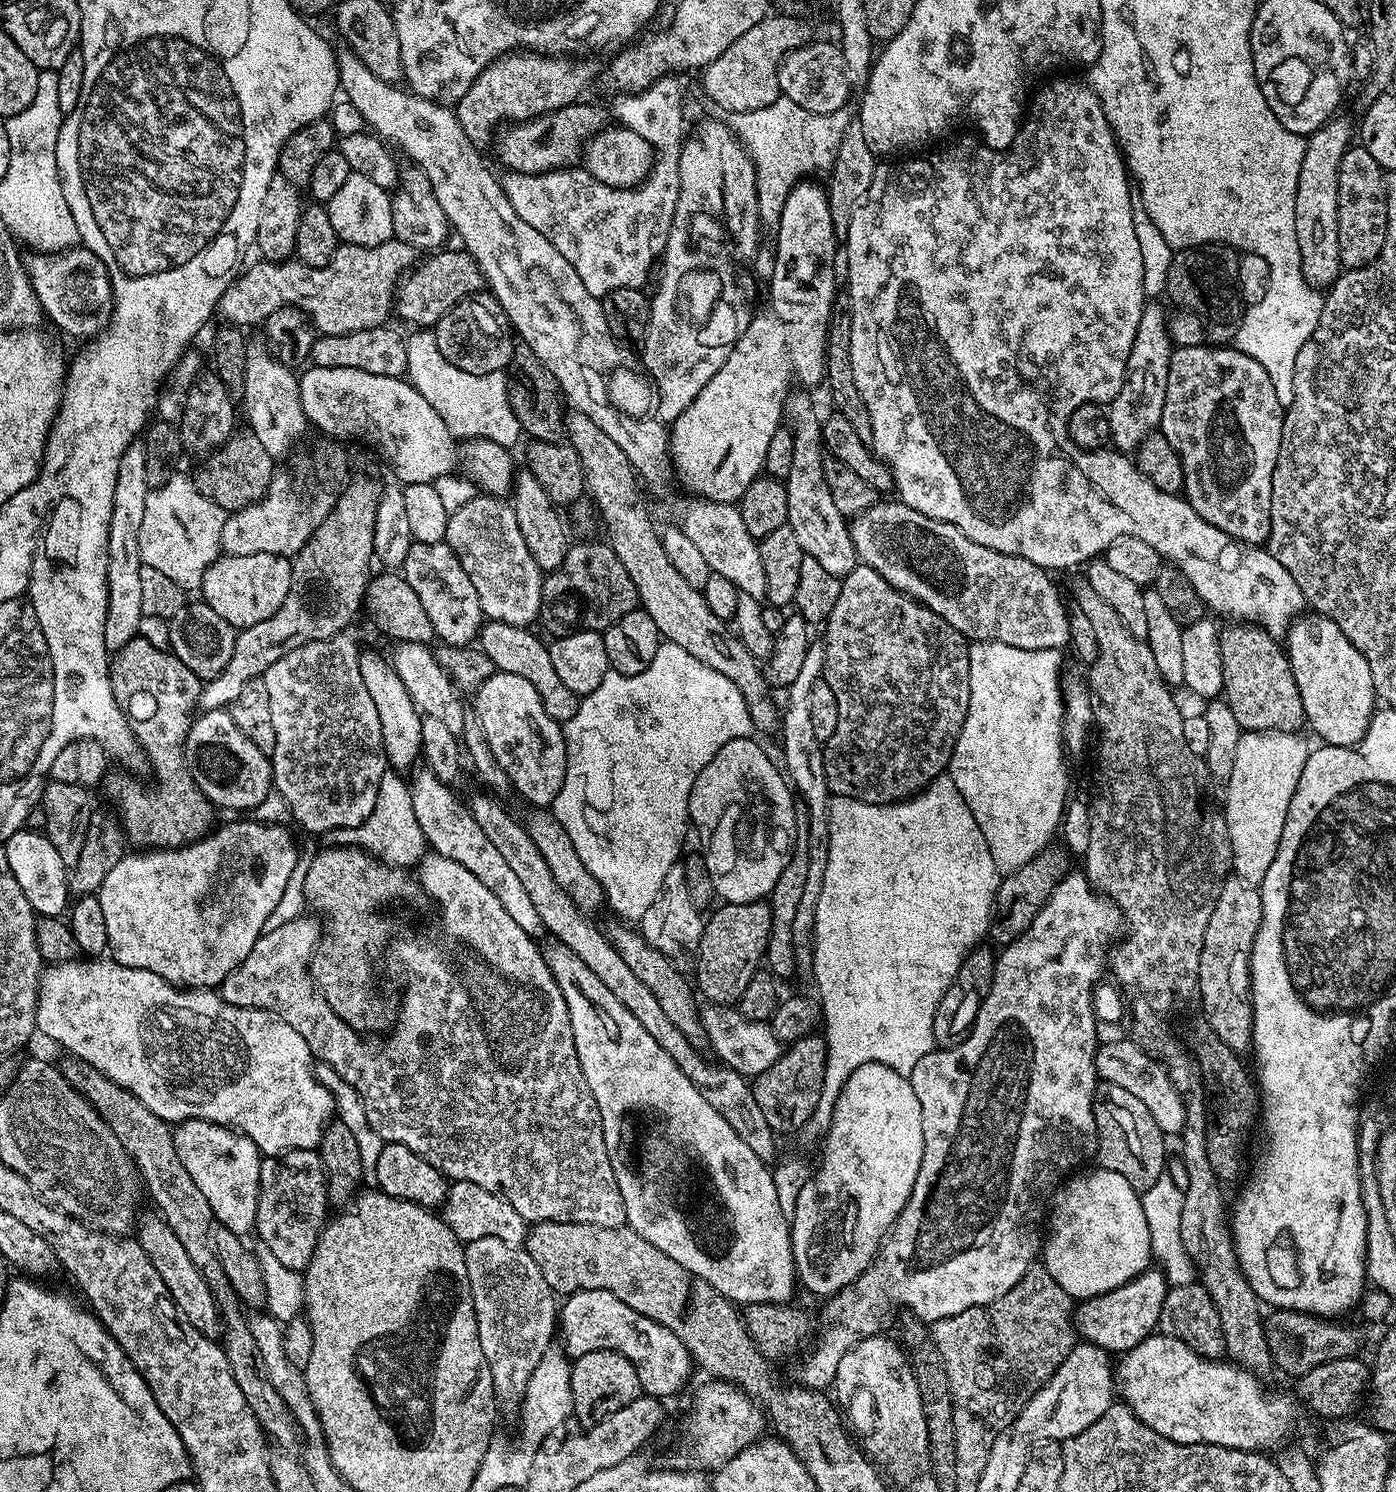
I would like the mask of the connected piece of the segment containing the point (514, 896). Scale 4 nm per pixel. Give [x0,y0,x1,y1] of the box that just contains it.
[409,766,544,937]

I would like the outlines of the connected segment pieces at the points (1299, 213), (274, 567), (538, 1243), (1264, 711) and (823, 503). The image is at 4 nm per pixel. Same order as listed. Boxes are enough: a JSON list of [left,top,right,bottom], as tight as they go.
[[1294,118,1354,290],[203,553,293,630],[526,1222,689,1326],[1218,624,1304,729],[786,432,858,578]]

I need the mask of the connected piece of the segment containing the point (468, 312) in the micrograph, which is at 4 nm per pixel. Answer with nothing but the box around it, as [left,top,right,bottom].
[434,290,514,374]

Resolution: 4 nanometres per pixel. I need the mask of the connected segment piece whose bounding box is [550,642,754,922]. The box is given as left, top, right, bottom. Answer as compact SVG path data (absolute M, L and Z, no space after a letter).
M664 642L657 648L652 660L641 672L635 672L633 676L624 676L621 672L609 670L602 678L598 690L583 697L577 703L576 713L563 721L562 731L566 746L566 774L555 800L550 805L550 811L556 815L555 823L564 831L564 835L570 838L572 849L576 851L578 864L581 864L604 887L613 910L625 916L628 919L625 921L639 921L640 916L646 914L650 906L654 906L658 894L662 894L662 886L670 874L670 866L674 866L681 859L684 834L690 828L688 803L698 774L706 766L706 762L710 762L714 754L718 754L718 750L726 746L726 742L737 740L740 736L753 735L752 716L740 691L732 687L732 683L725 676L712 672L705 664L698 662L698 658L686 654L682 646Z

